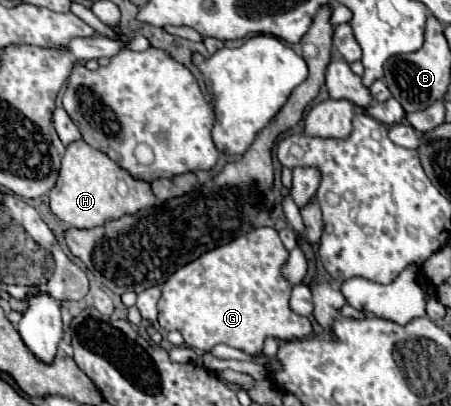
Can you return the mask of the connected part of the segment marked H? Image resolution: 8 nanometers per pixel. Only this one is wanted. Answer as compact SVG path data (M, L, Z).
M73 142L67 146L59 178L55 188L49 192L51 212L63 220L69 228L97 228L125 214L135 214L139 210L157 204L149 184L125 174L107 154L93 150L87 142Z

